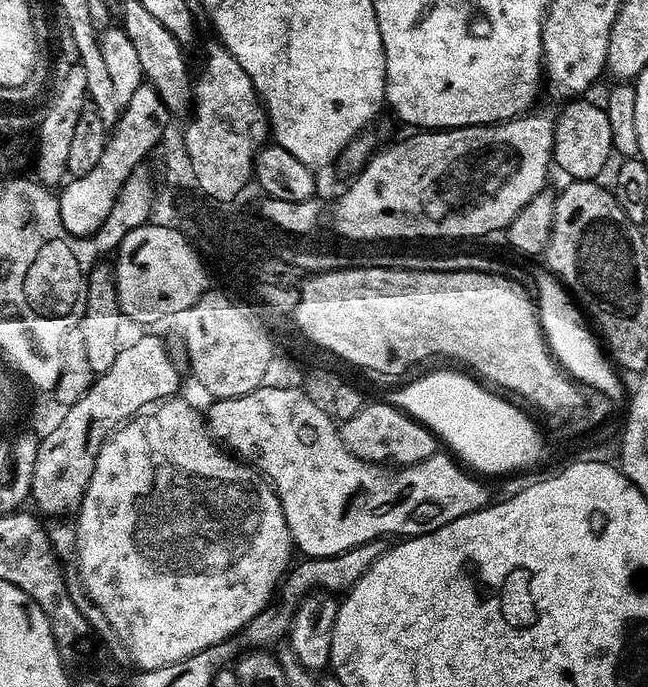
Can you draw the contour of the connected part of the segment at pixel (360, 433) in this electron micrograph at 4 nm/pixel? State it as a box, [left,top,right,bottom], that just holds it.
[339,402,438,466]

